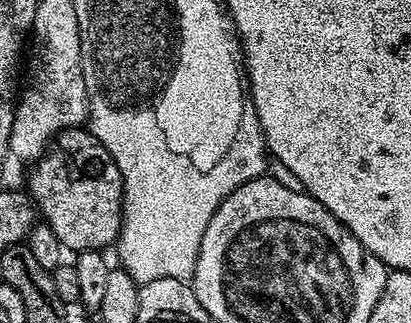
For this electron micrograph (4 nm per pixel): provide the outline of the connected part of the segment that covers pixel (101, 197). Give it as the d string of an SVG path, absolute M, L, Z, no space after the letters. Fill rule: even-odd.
M76 128L62 130L54 142L48 146L42 158L30 167L31 179L26 189L29 191L32 202L35 203L42 221L56 233L62 249L69 252L80 250L106 251L106 246L114 247L119 241L119 229L123 223L123 181L121 172L113 160L113 156L93 136L90 129Z

